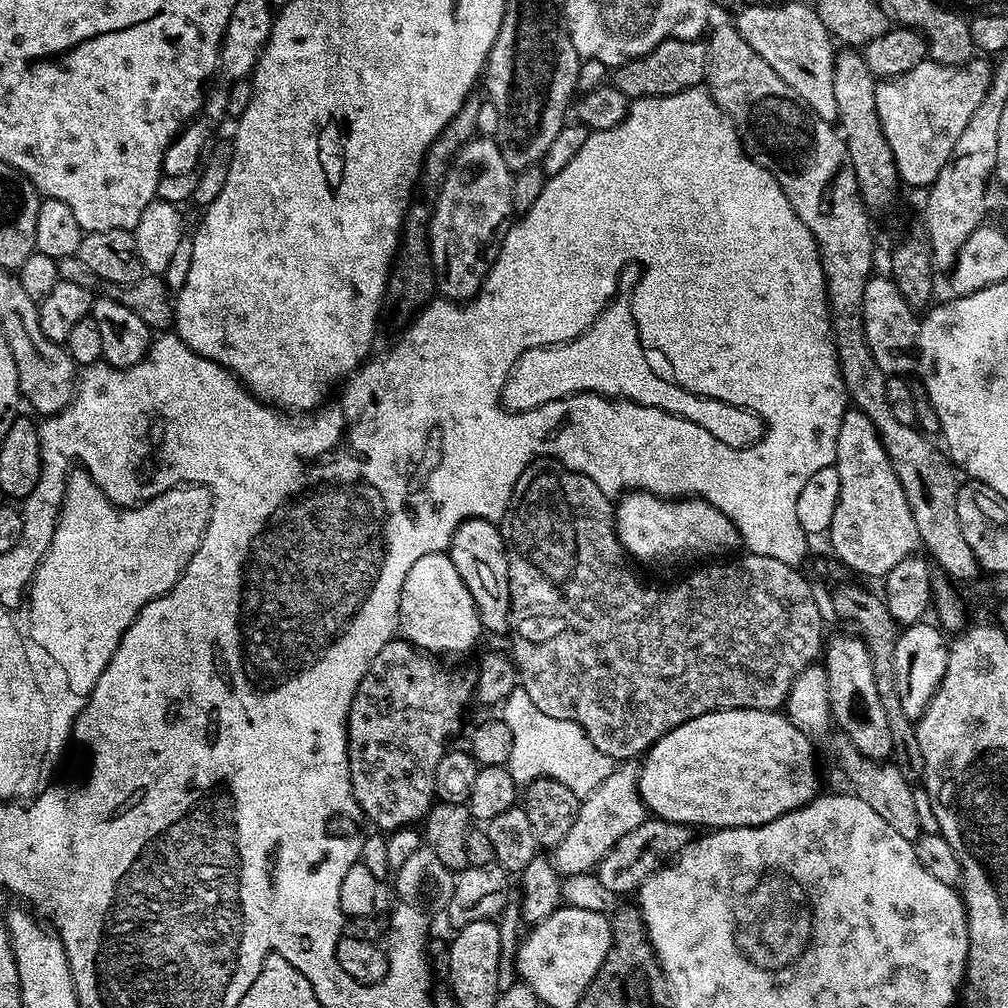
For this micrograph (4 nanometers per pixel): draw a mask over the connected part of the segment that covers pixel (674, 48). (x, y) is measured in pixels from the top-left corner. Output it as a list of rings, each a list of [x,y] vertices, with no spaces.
[[[664,40],[645,56],[634,58],[611,69],[610,83],[632,100],[647,96],[669,96],[682,90],[701,87],[708,74],[708,46],[699,40]]]

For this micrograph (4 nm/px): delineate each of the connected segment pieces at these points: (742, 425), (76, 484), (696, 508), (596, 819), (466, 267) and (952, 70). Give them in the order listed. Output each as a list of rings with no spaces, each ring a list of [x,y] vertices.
[[[635,262],[623,268],[616,295],[608,301],[600,317],[582,335],[573,340],[563,340],[561,344],[543,344],[531,348],[516,359],[512,369],[508,371],[508,377],[504,379],[504,389],[500,392],[504,411],[525,412],[551,400],[591,392],[620,402],[631,402],[642,408],[655,408],[660,414],[669,412],[672,416],[681,416],[684,419],[681,421],[714,434],[718,442],[731,448],[759,445],[766,431],[761,416],[730,402],[694,394],[671,379],[663,380],[652,369],[651,362],[644,357],[646,349],[640,342],[636,319],[632,313],[632,290],[640,281],[641,271],[640,265]]]
[[[73,471],[69,475],[54,538],[32,576],[30,596],[48,600],[46,623],[52,627],[52,640],[43,644],[56,661],[67,668],[66,679],[73,684],[73,691],[92,691],[136,615],[151,600],[176,585],[190,558],[194,558],[211,517],[212,491],[202,484],[168,488],[151,500],[135,506],[121,506],[109,500],[89,473],[87,476],[84,472]]]
[[[639,490],[629,491],[627,494],[619,497],[618,503],[615,505],[614,511],[616,513],[616,533],[618,538],[622,542],[625,552],[628,553],[629,557],[635,558],[637,561],[640,560],[700,560],[696,562],[704,562],[709,558],[724,558],[737,547],[741,547],[742,541],[740,538],[740,531],[734,526],[734,522],[730,522],[730,518],[726,518],[726,514],[722,514],[722,510],[718,510],[710,502],[701,500],[699,498],[665,498],[663,496],[655,496],[649,492],[641,492]]]
[[[624,762],[613,767],[610,778],[598,790],[583,797],[577,818],[566,838],[553,849],[553,864],[562,876],[589,873],[599,864],[623,835],[630,833],[648,818],[648,811],[640,800],[640,773],[637,765]]]
[[[477,135],[475,140],[466,142],[466,146],[456,152],[446,178],[440,183],[430,218],[436,292],[443,299],[457,302],[471,300],[484,285],[508,229],[514,223],[513,175],[495,139]]]
[[[973,58],[966,64],[939,64],[927,59],[914,70],[901,76],[884,78],[877,83],[876,98],[878,118],[881,120],[882,132],[890,144],[897,164],[899,179],[912,188],[927,189],[942,174],[942,166],[950,158],[954,150],[954,142],[958,142],[958,134],[966,130],[966,122],[970,122],[970,114],[978,110],[978,102],[986,98],[986,90],[992,81],[994,68],[991,63]]]

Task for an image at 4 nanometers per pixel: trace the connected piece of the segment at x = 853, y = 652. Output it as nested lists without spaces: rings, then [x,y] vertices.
[[[855,634],[832,635],[824,647],[824,669],[827,674],[828,700],[831,702],[831,717],[840,726],[839,731],[854,742],[860,753],[866,754],[871,760],[887,761],[892,754],[893,738],[891,737],[890,722],[887,721],[886,710],[878,700],[878,688],[874,681],[873,662],[870,659],[868,647],[864,640]]]

